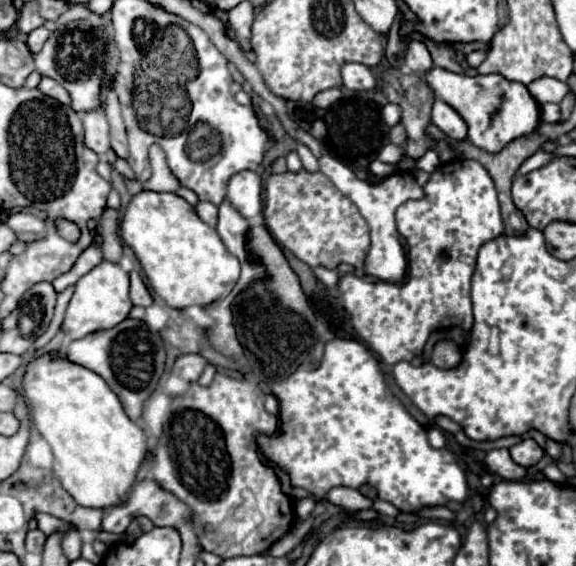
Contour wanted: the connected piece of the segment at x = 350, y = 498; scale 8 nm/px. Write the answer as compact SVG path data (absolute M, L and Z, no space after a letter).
M335 487L327 493L327 499L337 505L337 507L343 507L343 509L349 509L349 511L357 511L357 509L369 509L373 507L373 499L361 495L357 489L351 489L351 487Z

